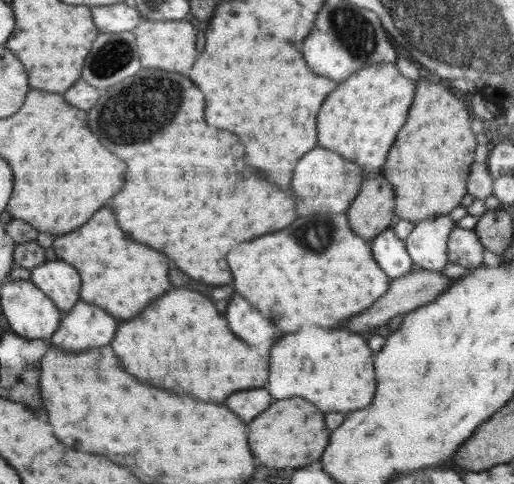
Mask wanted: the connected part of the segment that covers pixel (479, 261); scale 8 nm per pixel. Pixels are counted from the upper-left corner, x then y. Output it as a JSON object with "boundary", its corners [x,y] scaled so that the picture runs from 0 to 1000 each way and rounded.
{"boundary":[[[887,471],[872,490],[872,541],[897,552],[926,554],[940,545],[940,506],[916,473]]]}

